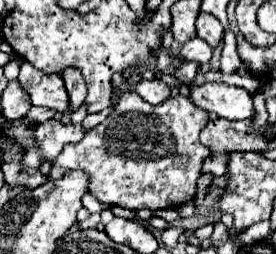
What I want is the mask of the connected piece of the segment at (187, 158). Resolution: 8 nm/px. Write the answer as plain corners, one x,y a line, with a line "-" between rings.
135,91
125,93
109,117
87,131
79,143
69,143
52,163
49,178
59,179
67,171
85,169
91,175
89,193
109,205
125,209
175,209
195,199
197,181
203,175
201,165
211,151
199,143
201,129
209,123
209,111
197,107
189,97
169,97
159,105
147,105

